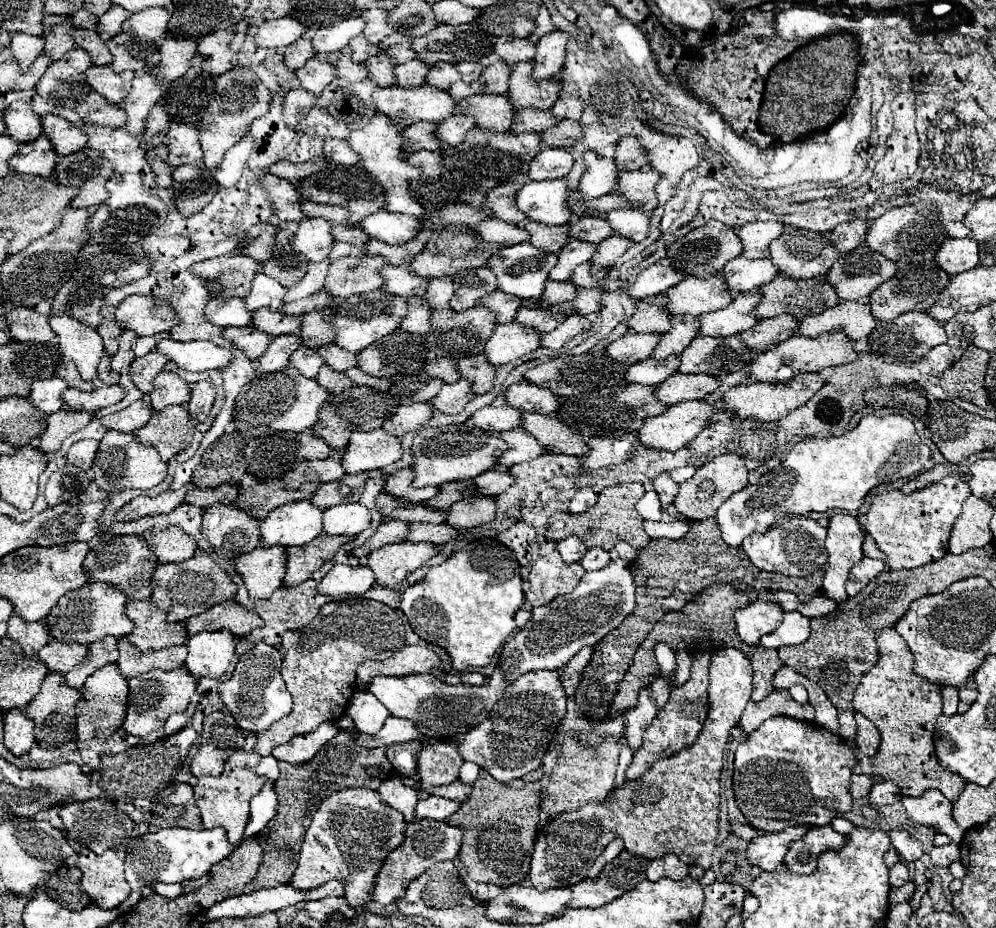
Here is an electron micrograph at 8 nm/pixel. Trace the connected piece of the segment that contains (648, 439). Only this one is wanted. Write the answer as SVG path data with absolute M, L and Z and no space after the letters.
M701 400L673 404L663 414L647 418L637 430L637 438L645 448L679 450L709 424L713 412L715 408Z

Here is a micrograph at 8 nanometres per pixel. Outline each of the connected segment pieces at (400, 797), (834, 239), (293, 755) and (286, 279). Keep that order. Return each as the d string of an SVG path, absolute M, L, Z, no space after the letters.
M389 776L381 782L379 786L381 798L393 806L395 810L403 812L405 820L411 822L415 818L415 808L419 801L418 792L413 788L409 788L407 784L401 784L401 776Z
M853 220L853 222L843 222L839 226L835 226L831 230L831 244L839 250L839 252L849 252L853 248L857 248L859 244L863 244L863 238L867 234L869 224L865 220Z
M325 722L315 732L295 736L291 742L273 748L273 756L277 760L285 760L289 764L309 762L321 750L321 746L327 744L337 732L339 732L339 728L335 722Z
M281 226L275 232L275 246L273 256L263 264L263 272L283 286L291 286L301 280L307 272L307 260L297 258L297 252L291 248L293 234Z

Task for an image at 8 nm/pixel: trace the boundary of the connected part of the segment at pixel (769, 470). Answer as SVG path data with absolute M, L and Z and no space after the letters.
M867 414L853 430L841 436L801 438L781 462L767 462L763 472L755 478L757 482L749 484L739 494L733 494L719 508L715 518L725 544L739 548L745 536L765 532L779 520L779 516L805 516L809 512L827 512L831 508L859 510L871 488L883 482L917 476L929 458L929 446L917 436L909 418L901 414Z

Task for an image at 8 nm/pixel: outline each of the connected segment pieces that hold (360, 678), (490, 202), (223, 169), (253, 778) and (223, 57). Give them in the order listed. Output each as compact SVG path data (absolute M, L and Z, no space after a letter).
M427 644L405 646L383 662L363 662L357 666L357 684L367 686L375 676L409 676L409 674L431 674L441 658Z
M517 182L497 186L493 192L489 192L485 196L483 208L491 210L495 214L495 218L505 220L507 224L521 224L525 220L525 214L521 214L513 204L513 196L519 190L519 186L521 184L517 184Z
M245 136L239 144L235 144L229 152L225 152L221 164L215 168L213 178L217 180L219 188L229 188L241 178L241 170L251 154L251 138Z
M249 734L243 748L239 748L225 762L225 770L223 770L221 776L199 778L199 784L195 786L195 802L201 810L203 826L205 828L217 828L217 826L225 828L227 840L235 846L243 840L245 826L249 822L249 802L263 788L263 784L267 782L267 780L261 780L261 776L257 776L257 772L255 772L255 766L261 760L261 756L253 750L255 744L257 744L257 734Z
M217 30L207 34L201 42L199 42L199 56L203 58L203 72L217 76L223 72L229 72L237 66L237 56L227 48L229 40L233 38L231 32L227 30Z

